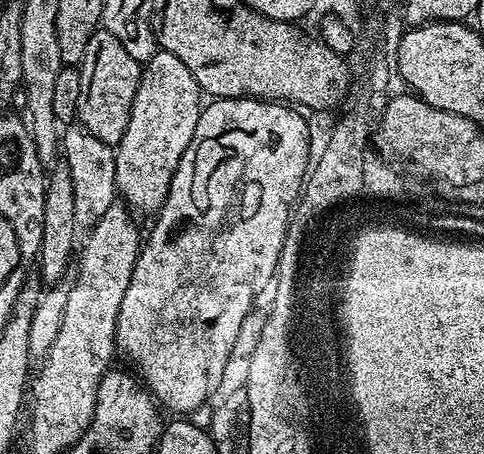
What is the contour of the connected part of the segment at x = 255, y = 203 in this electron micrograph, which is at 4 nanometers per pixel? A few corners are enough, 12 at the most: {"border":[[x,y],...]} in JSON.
{"border":[[202,109],[117,349],[192,415],[274,281],[306,115]]}

